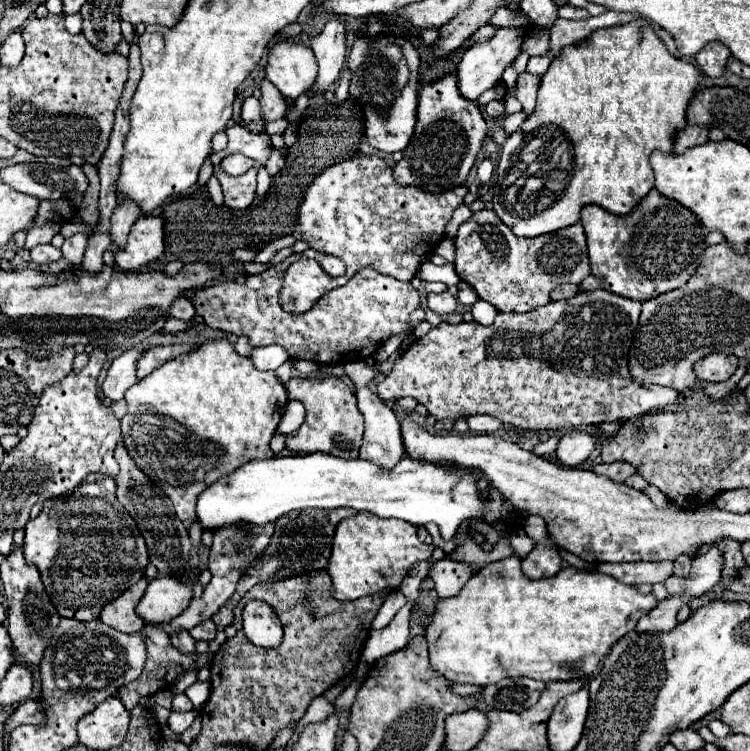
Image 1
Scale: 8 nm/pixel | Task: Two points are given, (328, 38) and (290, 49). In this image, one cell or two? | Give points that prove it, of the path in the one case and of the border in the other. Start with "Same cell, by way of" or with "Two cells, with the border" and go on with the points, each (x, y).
Two cells, with the border (307, 42), (314, 51), (314, 56), (317, 60), (316, 81), (308, 90), (307, 95)

